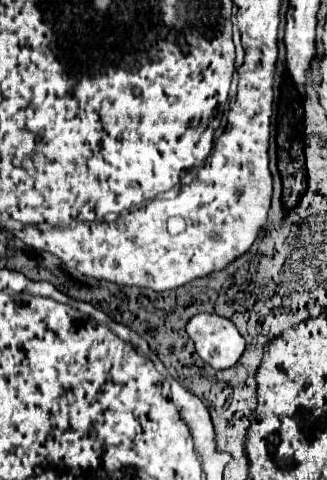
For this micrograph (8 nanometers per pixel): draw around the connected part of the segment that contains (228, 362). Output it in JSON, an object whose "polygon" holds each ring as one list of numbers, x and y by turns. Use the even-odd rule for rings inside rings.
{"polygon":[[195,315,187,323,187,333,195,343,199,357,213,369,227,369,235,365,245,351,245,339,237,327,219,315]]}

